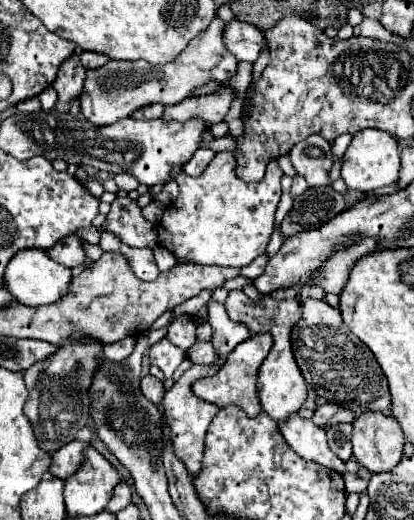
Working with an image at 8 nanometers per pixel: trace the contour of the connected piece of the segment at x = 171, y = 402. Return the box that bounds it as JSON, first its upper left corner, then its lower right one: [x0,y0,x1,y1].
[164,364,220,476]

